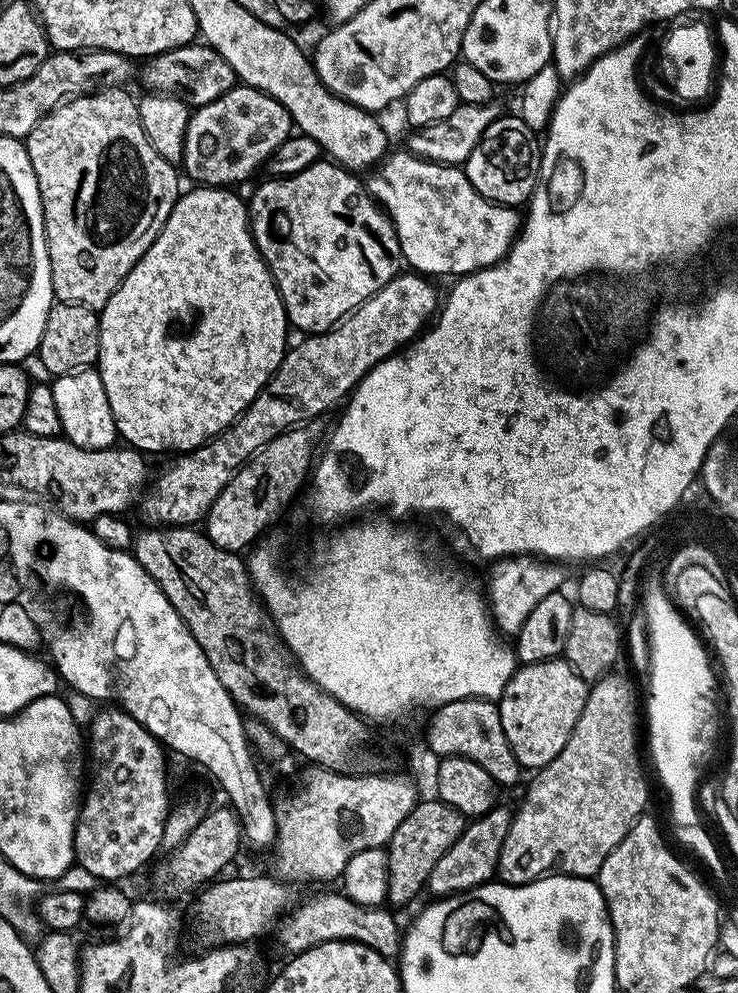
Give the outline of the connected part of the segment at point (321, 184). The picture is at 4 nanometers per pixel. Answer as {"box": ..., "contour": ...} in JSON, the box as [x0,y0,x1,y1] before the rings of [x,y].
{"box":[247,158,402,334],"contour":[[[321,158],[316,163],[306,166],[293,176],[282,176],[279,178],[268,178],[265,184],[260,184],[256,188],[256,193],[252,196],[252,201],[247,201],[248,223],[252,230],[252,241],[268,266],[268,271],[272,273],[272,278],[276,282],[276,289],[280,292],[280,297],[284,303],[284,313],[288,315],[288,323],[293,329],[296,328],[300,334],[315,334],[324,332],[328,328],[340,323],[345,316],[349,316],[360,304],[365,304],[378,290],[386,286],[397,276],[402,268],[402,257],[400,255],[400,240],[396,236],[396,227],[388,219],[388,213],[377,201],[368,195],[365,185],[355,180],[353,173],[347,168],[341,168],[335,162],[329,162]]]}

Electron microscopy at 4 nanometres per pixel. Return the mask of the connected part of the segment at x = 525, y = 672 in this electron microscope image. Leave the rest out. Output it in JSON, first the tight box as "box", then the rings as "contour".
{"box":[498,658,589,770],"contour":[[[563,658],[517,667],[506,690],[500,695],[498,707],[506,742],[510,742],[510,750],[514,750],[514,758],[518,758],[521,769],[539,770],[550,762],[554,762],[554,758],[558,758],[562,746],[566,746],[566,742],[582,714],[582,706],[586,706],[589,687],[589,681],[582,679]]]}

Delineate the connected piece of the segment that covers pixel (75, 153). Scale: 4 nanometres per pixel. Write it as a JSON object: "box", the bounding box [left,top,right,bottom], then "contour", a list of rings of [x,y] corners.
{"box":[26,87,182,310],"contour":[[[123,87],[105,88],[103,92],[91,92],[88,96],[75,96],[73,100],[65,100],[26,138],[26,147],[30,166],[34,166],[34,178],[38,178],[38,194],[42,202],[42,214],[44,215],[44,233],[46,234],[46,246],[50,254],[50,274],[52,275],[52,295],[62,304],[81,304],[93,310],[99,310],[106,306],[110,294],[118,290],[118,286],[130,274],[130,270],[146,254],[146,250],[158,238],[166,218],[170,218],[170,210],[174,210],[177,200],[182,195],[180,180],[176,177],[177,169],[154,146],[150,146],[150,138],[146,138],[146,130],[142,130],[140,119],[138,118],[137,97],[124,92]]]}

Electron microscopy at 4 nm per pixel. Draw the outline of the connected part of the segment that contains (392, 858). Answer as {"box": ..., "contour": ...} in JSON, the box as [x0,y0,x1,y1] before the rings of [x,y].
{"box":[386,798,466,906],"contour":[[[438,798],[432,800],[421,799],[416,809],[402,820],[401,825],[394,830],[394,834],[386,845],[388,870],[387,901],[392,905],[402,906],[410,903],[416,895],[427,889],[430,870],[458,838],[466,827],[466,817],[454,806],[442,803]]]}

